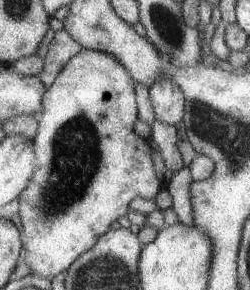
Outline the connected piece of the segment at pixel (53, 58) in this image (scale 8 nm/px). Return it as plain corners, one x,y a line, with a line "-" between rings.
64,28
54,32
54,37
48,43
47,48
46,54
42,59
42,69
36,75
44,84
45,89
52,85
56,74
68,59
75,56
82,49
81,45
78,45

